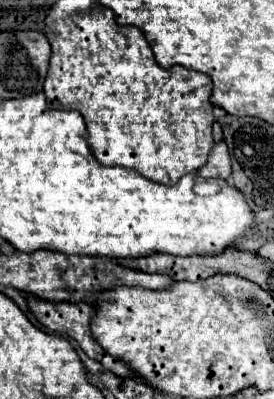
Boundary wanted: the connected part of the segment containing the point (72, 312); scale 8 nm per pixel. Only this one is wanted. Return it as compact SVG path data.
M30 298L28 302L30 302L32 314L34 314L48 330L60 332L60 334L68 334L70 338L74 338L74 340L80 344L80 348L82 348L90 358L98 360L104 368L108 368L108 370L114 372L116 376L138 380L138 374L130 368L130 364L114 358L114 356L110 356L106 350L102 350L102 346L100 346L100 344L94 340L94 336L90 334L90 320L92 320L92 316L96 314L96 310L94 310L92 306L88 306L88 304L68 304L68 302L48 302L48 300L40 300L40 298Z

